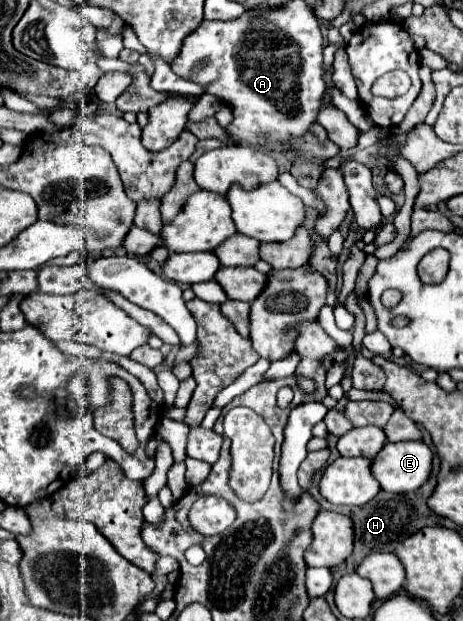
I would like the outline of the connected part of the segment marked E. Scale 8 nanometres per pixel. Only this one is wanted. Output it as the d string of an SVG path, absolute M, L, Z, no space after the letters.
M423 441L387 443L373 463L381 489L391 493L417 491L431 475L433 451Z

